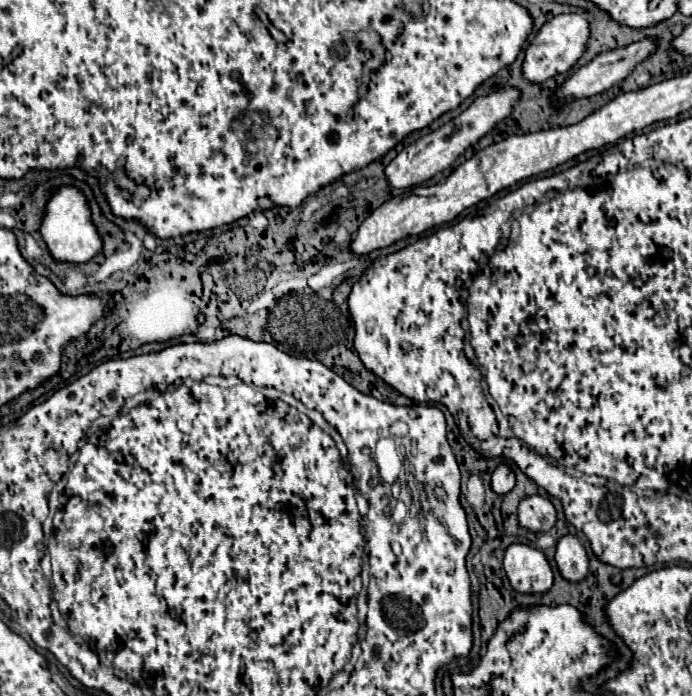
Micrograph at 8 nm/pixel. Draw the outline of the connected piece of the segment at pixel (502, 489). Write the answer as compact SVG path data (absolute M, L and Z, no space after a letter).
M500 464L492 474L492 490L496 494L508 494L514 488L514 472L508 464Z

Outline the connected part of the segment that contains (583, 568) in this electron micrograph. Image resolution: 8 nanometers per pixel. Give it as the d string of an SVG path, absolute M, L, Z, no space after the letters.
M566 534L556 544L556 564L564 578L580 582L588 574L588 554L584 544L574 534Z

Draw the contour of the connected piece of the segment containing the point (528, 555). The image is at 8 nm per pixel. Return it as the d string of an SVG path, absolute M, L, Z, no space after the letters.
M510 544L504 554L504 570L514 590L546 592L552 586L552 568L542 550L528 544Z

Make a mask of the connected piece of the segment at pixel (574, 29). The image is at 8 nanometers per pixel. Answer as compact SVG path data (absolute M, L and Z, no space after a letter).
M578 14L554 16L538 30L538 34L528 44L524 52L524 62L522 62L522 76L532 84L542 84L556 74L568 72L576 64L576 60L582 56L588 36L590 36L588 22L582 16Z

